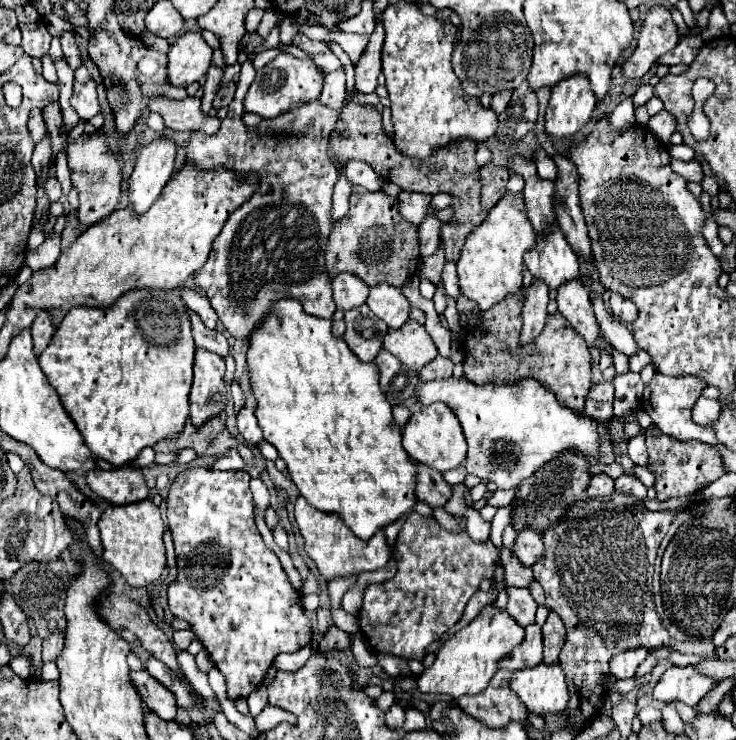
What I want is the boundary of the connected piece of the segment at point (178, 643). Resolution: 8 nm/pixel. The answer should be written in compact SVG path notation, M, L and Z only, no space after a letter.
M174 631L174 647L176 647L176 651L186 649L192 643L192 639L194 639L194 633L190 633L190 631Z

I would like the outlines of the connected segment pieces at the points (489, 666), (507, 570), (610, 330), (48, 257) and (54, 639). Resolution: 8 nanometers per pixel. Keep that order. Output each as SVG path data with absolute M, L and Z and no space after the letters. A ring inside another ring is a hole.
M490 603L476 615L470 625L460 629L440 647L434 665L418 677L418 689L424 693L446 693L454 699L458 699L460 695L476 695L488 685L488 681L496 673L496 663L506 657L518 643L522 643L522 639L524 627L514 623L506 609Z
M502 547L502 565L504 565L504 585L512 585L512 587L528 587L528 583L532 581L532 569L526 569L518 557L508 549Z
M592 297L592 305L594 305L594 313L600 325L600 331L604 333L604 337L610 341L612 347L616 347L620 353L632 357L638 353L638 345L634 343L634 335L630 329L624 327L624 323L620 323L614 315L610 315L604 309L604 301L600 297Z
M48 233L46 241L34 253L26 255L26 263L30 265L30 269L38 271L54 265L61 254L60 242L61 236L58 233Z
M56 631L52 635L48 635L42 643L42 661L56 661L56 657L60 655L64 647L64 631Z

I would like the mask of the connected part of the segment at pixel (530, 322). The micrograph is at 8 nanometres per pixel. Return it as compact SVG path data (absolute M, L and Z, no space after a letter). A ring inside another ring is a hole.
M536 279L530 283L530 287L524 287L524 305L522 305L522 331L518 343L530 343L538 337L538 333L544 327L546 321L546 305L548 305L548 287L546 283L538 283Z

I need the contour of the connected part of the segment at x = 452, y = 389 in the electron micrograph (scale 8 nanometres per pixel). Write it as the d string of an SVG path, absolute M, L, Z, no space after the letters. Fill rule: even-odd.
M450 377L418 385L422 405L444 401L458 417L466 441L468 455L464 467L468 473L492 481L498 489L516 489L550 459L564 451L578 451L590 461L600 461L598 423L586 413L562 407L552 391L546 391L536 379L522 379L516 385L476 385L466 377Z

